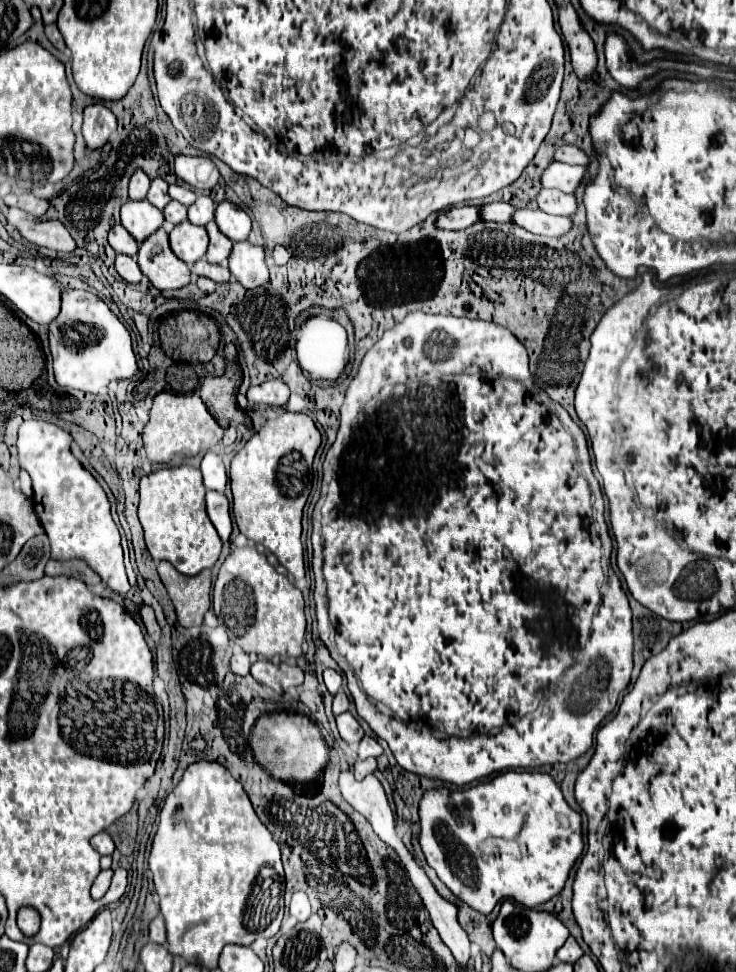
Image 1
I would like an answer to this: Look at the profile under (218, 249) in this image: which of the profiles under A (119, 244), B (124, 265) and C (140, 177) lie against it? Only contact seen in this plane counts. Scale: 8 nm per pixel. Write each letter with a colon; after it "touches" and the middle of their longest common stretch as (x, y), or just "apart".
A: apart
B: apart
C: apart

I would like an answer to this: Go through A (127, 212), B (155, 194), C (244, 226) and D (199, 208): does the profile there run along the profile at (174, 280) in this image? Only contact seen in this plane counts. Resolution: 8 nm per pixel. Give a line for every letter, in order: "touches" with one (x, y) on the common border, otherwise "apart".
A: touches (150, 234)
B: apart
C: apart
D: apart

